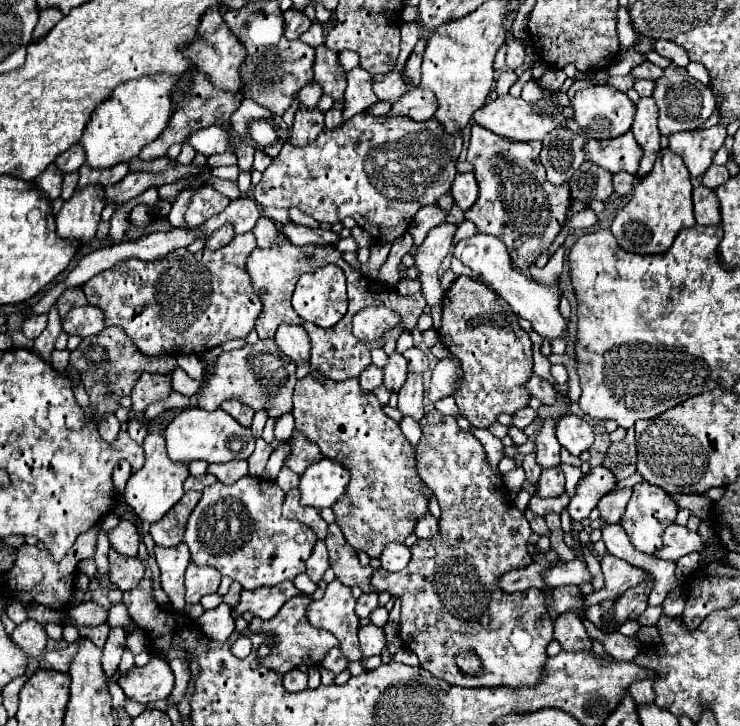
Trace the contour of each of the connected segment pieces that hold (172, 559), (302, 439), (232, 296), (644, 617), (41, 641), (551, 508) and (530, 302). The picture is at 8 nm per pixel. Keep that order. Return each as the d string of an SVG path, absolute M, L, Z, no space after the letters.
M179 543L179 545L169 547L169 549L155 547L155 557L157 557L157 565L161 569L163 591L167 593L173 609L187 617L185 593L183 593L183 589L185 589L183 575L185 575L185 569L187 569L189 561L191 561L191 557L187 553L187 545Z
M297 429L293 431L289 443L291 443L291 453L285 459L285 465L291 471L295 471L297 475L303 475L309 465L313 465L313 463L323 459L321 449L313 441L307 441L307 437Z
M249 231L243 235L235 235L233 241L219 251L189 253L187 249L177 249L157 261L141 261L133 257L127 261L119 261L115 267L89 279L83 285L83 291L91 305L97 305L105 311L105 325L123 327L141 353L199 355L229 339L247 337L247 333L255 327L255 319L263 309L263 303L259 293L253 289L251 277L247 273L247 259L253 249L257 249L257 241L255 235Z
M648 606L647 609L638 617L637 622L642 626L656 625L660 615L662 606Z
M27 619L23 625L17 625L15 631L13 631L13 643L23 649L23 653L27 657L39 657L43 651L45 651L45 645L47 645L47 633L45 629Z
M537 495L531 497L529 501L529 509L537 515L547 515L547 513L561 513L563 507L569 505L569 497L567 495L561 495L561 497L555 497L555 499L541 499Z
M477 233L469 239L461 239L455 249L453 249L453 255L465 265L469 267L475 275L481 277L483 283L491 285L491 289L503 297L511 309L531 321L533 329L541 335L541 337L547 337L547 339L553 339L553 337L565 337L565 329L567 329L567 321L561 317L559 313L559 289L557 287L543 287L539 283L535 283L533 279L525 277L519 269L513 267L511 263L511 257L509 257L509 251L505 247L505 243L501 239L497 239L495 235L485 235L485 233Z

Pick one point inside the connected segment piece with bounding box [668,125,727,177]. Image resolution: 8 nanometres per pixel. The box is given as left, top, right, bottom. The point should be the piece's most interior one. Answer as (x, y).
(697, 148)

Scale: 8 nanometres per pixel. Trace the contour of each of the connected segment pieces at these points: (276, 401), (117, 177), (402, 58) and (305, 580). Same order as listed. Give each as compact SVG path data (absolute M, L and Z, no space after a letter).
M259 339L255 345L245 345L241 349L221 353L215 359L213 369L203 375L197 401L199 407L211 411L217 409L225 399L239 399L251 409L267 411L271 419L279 419L293 409L295 381L295 361L291 361L285 353L279 353L279 347L273 339Z
M81 165L79 169L79 185L77 189L83 189L87 185L113 185L121 181L129 173L127 165L115 165L115 169L87 169L87 165Z
M409 21L409 23L403 23L403 25L401 25L401 53L399 53L399 59L397 59L397 65L395 65L397 73L405 69L405 61L407 61L409 55L413 53L413 47L417 45L419 37L421 37L421 27L419 27L419 23Z
M301 573L293 580L295 587L306 595L311 595L318 588L317 584L313 583L306 573Z

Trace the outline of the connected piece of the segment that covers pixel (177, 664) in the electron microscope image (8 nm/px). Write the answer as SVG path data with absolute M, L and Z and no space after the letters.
M176 658L170 661L169 665L175 677L175 685L167 700L178 705L186 692L190 680L189 663Z

